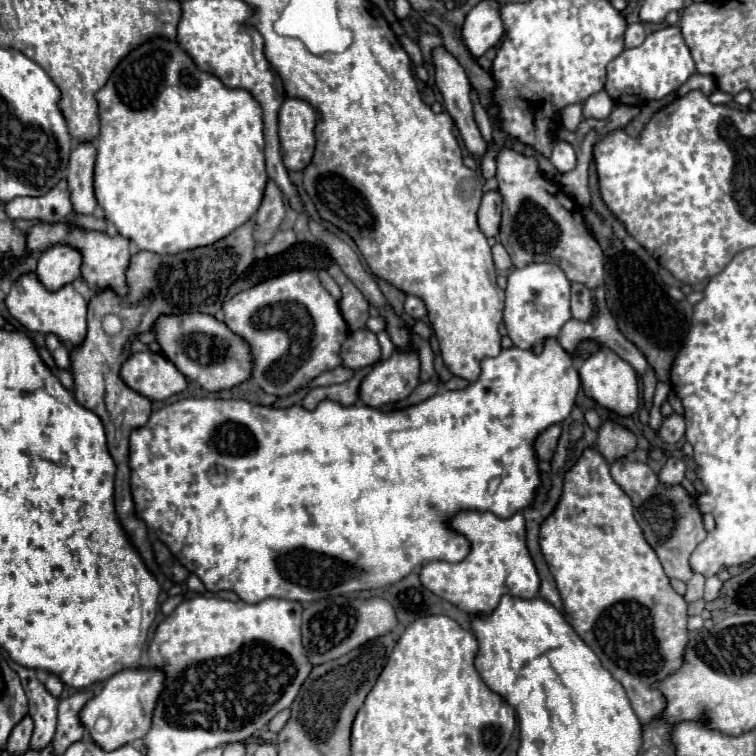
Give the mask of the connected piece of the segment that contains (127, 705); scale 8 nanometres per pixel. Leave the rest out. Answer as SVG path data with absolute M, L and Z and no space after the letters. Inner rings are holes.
M150 668L122 670L108 678L108 682L104 682L104 688L84 704L80 710L80 722L88 730L90 738L106 752L132 744L146 734L146 728L150 728L150 712L154 712L158 688L162 688L162 676L158 676L158 672L150 672ZM98 724L102 724L102 730Z

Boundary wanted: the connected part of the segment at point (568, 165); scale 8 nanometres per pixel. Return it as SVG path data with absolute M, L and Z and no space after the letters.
M556 142L552 146L552 154L550 154L550 160L552 164L556 166L556 170L560 174L564 172L570 172L572 168L576 168L576 154L574 154L574 148L566 142Z

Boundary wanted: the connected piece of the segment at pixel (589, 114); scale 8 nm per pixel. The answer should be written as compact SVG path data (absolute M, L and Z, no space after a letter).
M604 90L596 92L584 102L584 118L598 118L598 120L608 118L612 108L614 108L614 102L610 100L610 96Z

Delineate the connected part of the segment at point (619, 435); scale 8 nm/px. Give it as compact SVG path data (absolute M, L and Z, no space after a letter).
M606 420L598 428L596 444L598 444L600 454L606 458L606 462L612 464L616 458L626 456L628 452L636 448L636 436L630 430L626 430L624 426L620 426L618 422Z

